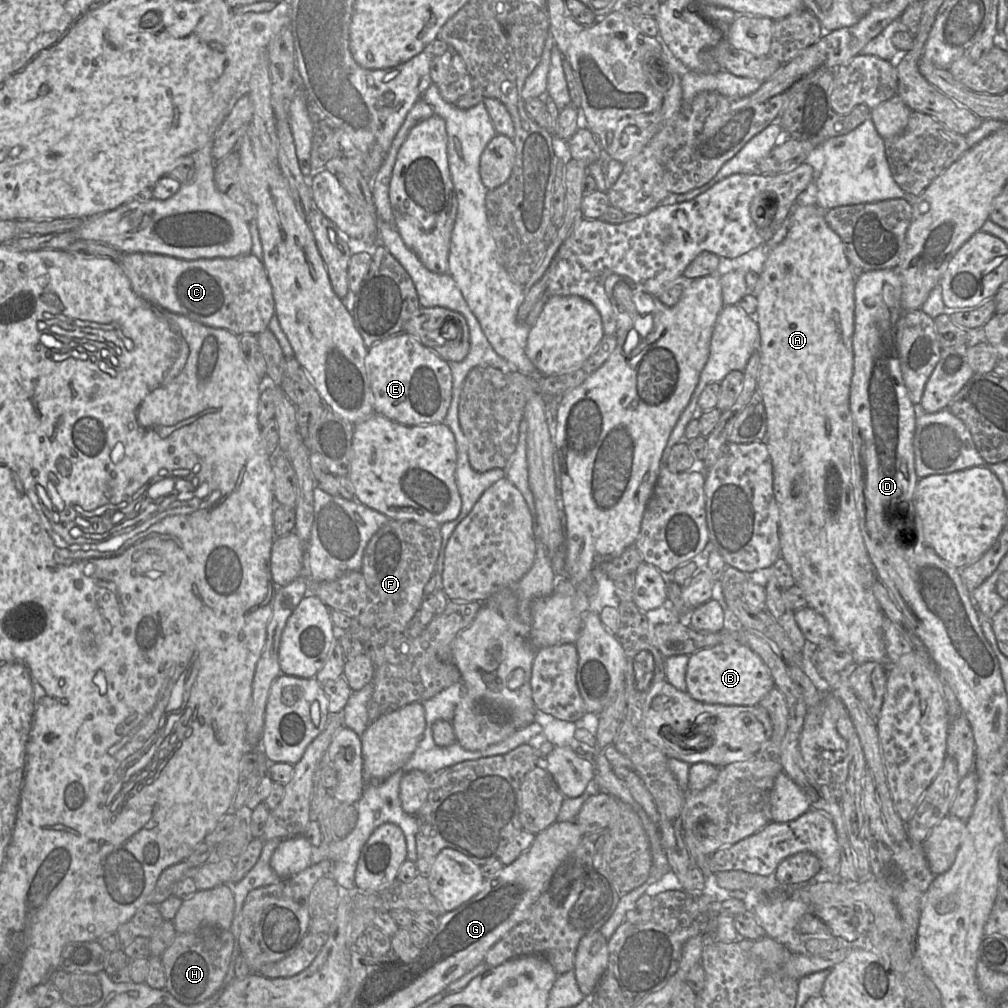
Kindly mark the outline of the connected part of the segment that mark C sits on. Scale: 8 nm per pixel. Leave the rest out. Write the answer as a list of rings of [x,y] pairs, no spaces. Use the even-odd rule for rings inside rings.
[[[123,253],[116,259],[130,281],[132,290],[141,298],[194,321],[224,328],[236,335],[259,334],[268,329],[275,313],[272,286],[261,259],[252,254],[233,258],[180,259],[173,256],[152,253]]]

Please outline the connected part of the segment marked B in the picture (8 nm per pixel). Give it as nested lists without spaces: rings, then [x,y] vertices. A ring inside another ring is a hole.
[[[728,640],[689,655],[685,675],[687,693],[705,704],[726,706],[757,705],[774,687],[768,667],[740,640]]]

